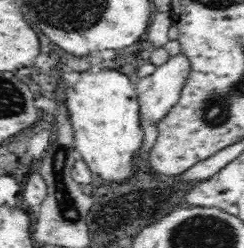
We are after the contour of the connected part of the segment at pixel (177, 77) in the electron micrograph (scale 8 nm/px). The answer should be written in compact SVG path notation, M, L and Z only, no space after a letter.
M179 54L170 57L165 64L135 85L141 128L158 125L167 116L167 112L179 100L189 73L187 57Z

